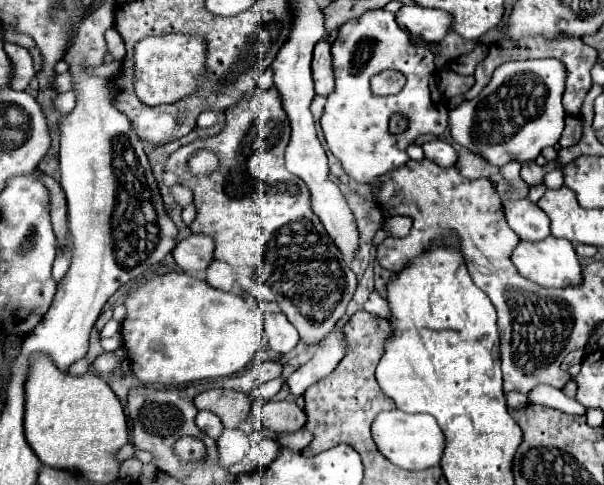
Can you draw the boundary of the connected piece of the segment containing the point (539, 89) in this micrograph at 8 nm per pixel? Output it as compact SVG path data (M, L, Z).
M554 58L524 60L506 62L502 68L496 68L482 96L466 100L450 112L452 138L494 166L504 166L510 160L536 160L542 148L554 146L560 140L566 118L562 106L564 74L548 68L562 68L562 62Z

